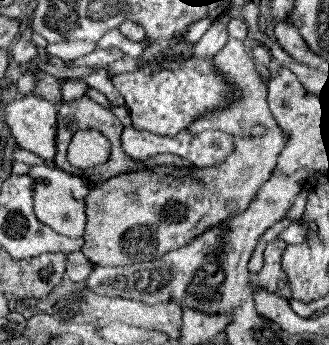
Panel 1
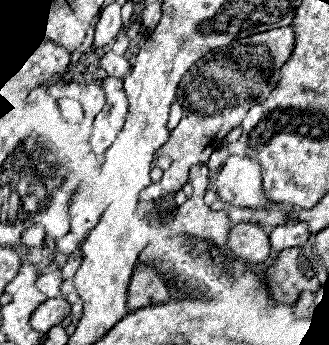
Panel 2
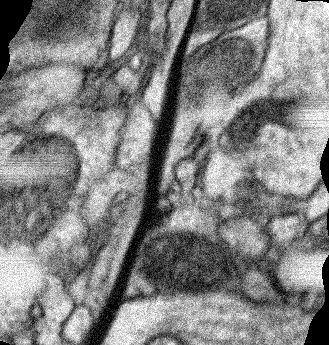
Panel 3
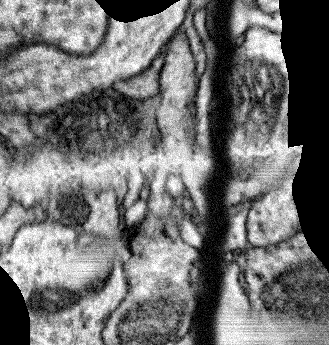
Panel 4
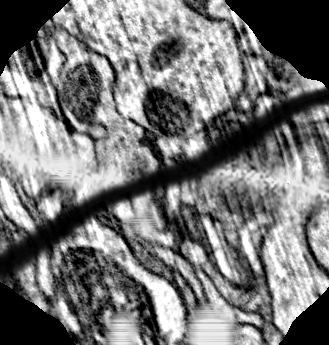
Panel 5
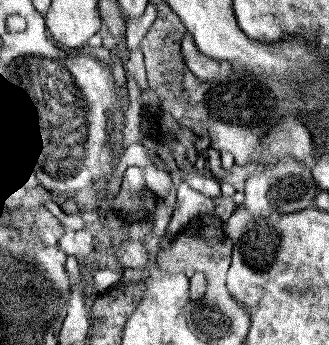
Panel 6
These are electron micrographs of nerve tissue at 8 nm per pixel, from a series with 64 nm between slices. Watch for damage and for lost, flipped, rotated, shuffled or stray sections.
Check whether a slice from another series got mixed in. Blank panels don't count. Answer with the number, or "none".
1

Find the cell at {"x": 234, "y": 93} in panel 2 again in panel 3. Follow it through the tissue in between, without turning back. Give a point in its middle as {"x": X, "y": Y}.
{"x": 201, "y": 85}

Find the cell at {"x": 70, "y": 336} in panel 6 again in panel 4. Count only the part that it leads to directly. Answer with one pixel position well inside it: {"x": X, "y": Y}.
{"x": 231, "y": 299}

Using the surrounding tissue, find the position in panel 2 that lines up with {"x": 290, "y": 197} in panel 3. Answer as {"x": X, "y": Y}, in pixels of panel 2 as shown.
{"x": 294, "y": 208}

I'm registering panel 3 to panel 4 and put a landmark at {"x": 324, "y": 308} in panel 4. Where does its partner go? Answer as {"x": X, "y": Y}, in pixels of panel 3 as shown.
{"x": 57, "y": 0}

